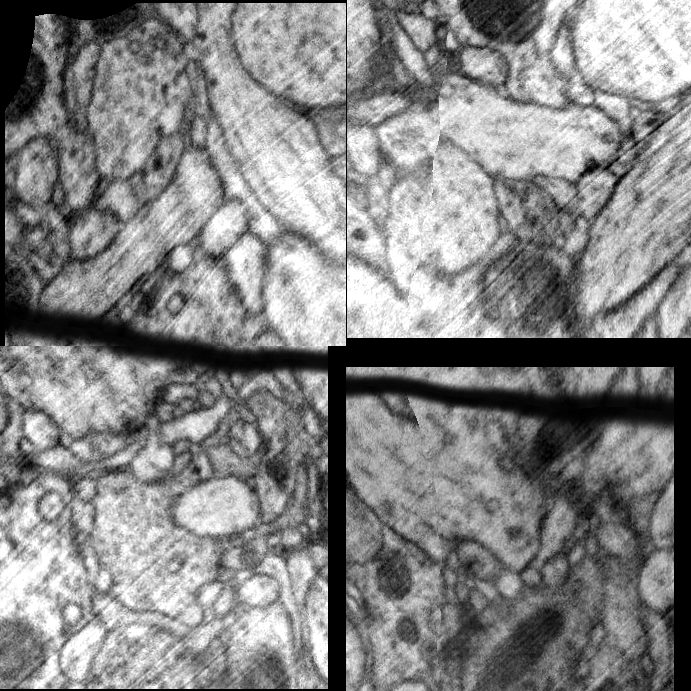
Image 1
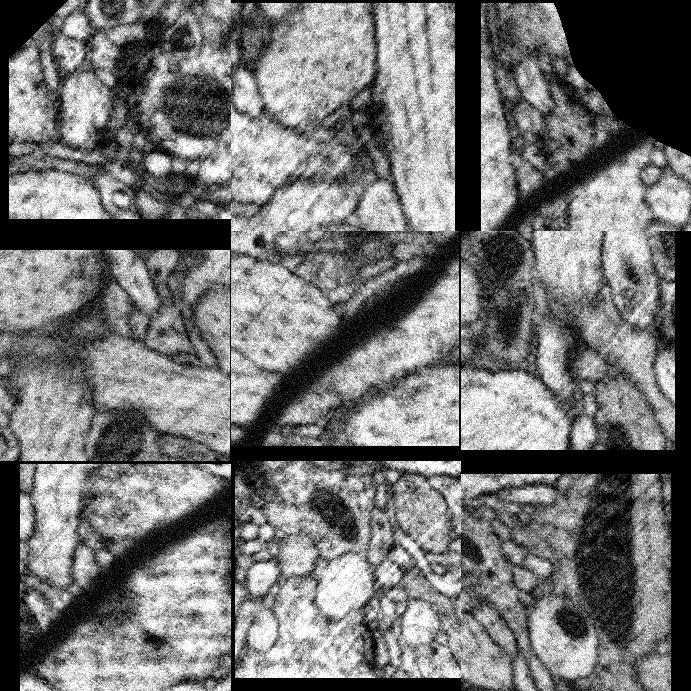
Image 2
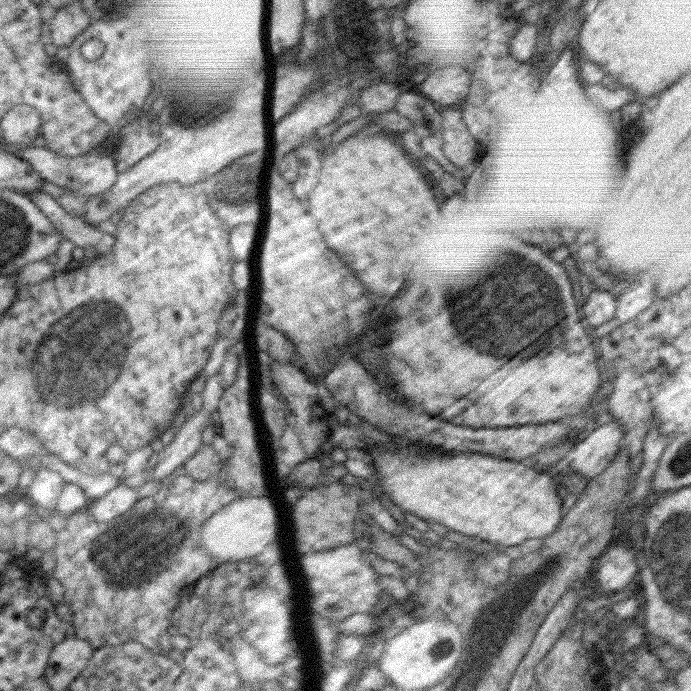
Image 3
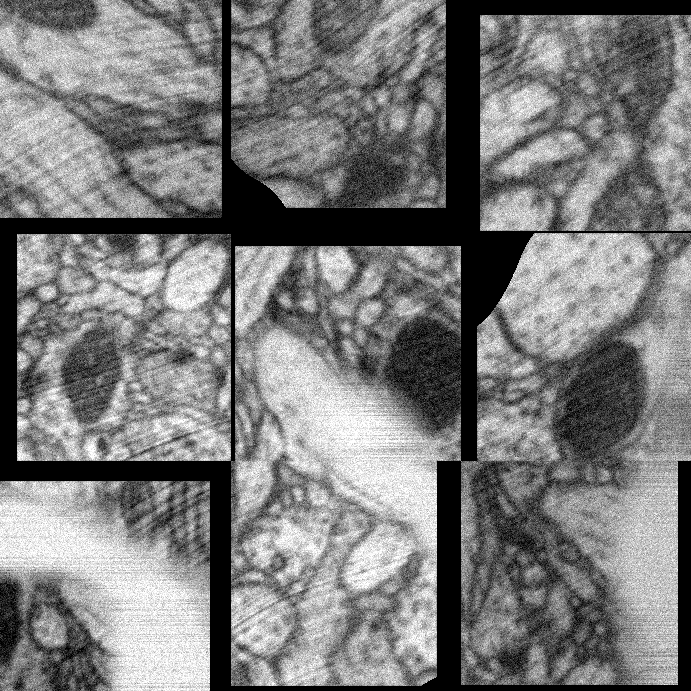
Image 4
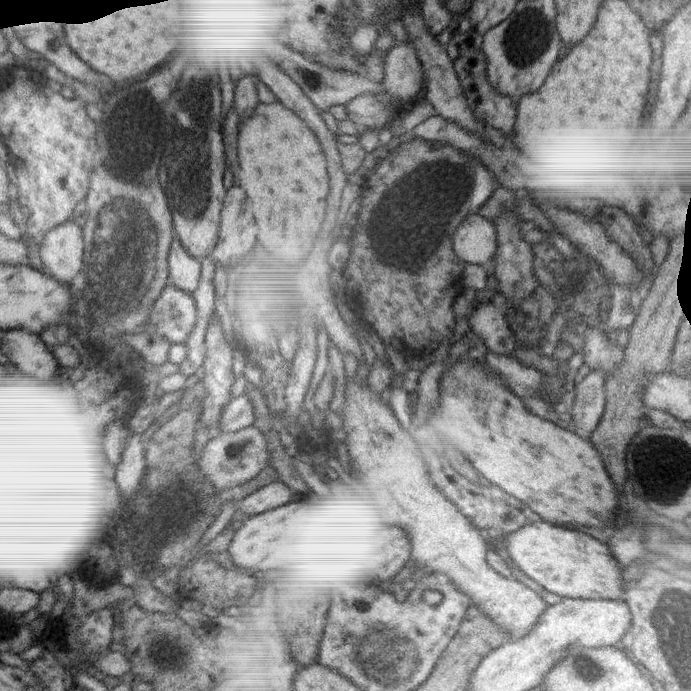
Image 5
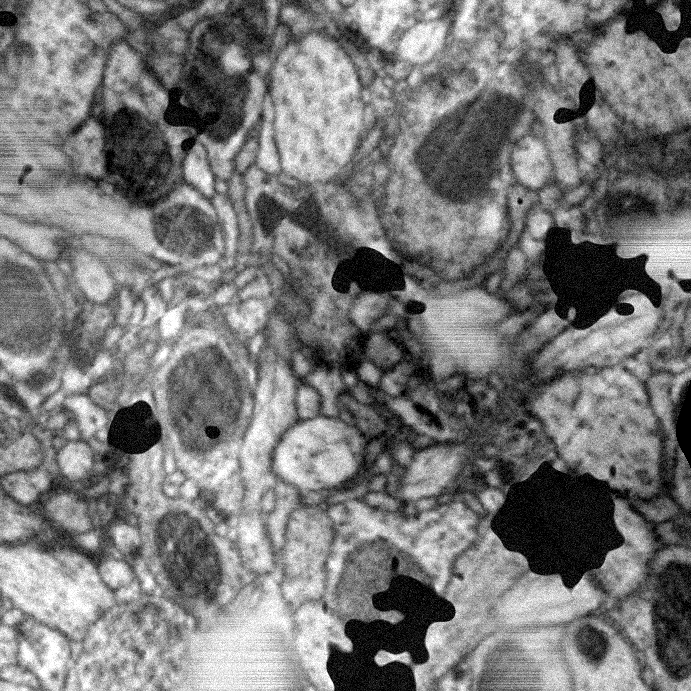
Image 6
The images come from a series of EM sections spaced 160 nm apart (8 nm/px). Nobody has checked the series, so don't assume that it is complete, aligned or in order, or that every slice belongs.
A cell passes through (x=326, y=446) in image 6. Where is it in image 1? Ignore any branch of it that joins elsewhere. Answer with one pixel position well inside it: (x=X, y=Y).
(x=227, y=507)

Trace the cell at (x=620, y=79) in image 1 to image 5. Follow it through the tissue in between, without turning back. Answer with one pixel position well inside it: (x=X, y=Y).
(x=587, y=106)

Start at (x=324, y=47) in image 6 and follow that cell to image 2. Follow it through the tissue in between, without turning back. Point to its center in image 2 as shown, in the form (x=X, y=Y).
(x=274, y=318)

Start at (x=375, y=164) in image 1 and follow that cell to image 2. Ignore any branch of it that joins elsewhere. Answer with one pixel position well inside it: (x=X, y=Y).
(x=129, y=269)

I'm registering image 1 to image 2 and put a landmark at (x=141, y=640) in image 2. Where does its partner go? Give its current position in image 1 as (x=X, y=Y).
(x=66, y=369)

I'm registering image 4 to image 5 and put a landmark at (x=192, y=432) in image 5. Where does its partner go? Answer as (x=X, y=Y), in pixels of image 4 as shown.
(x=490, y=617)

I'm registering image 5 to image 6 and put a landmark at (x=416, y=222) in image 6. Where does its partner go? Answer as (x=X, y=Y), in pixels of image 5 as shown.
(x=369, y=294)

